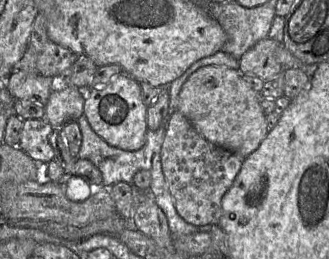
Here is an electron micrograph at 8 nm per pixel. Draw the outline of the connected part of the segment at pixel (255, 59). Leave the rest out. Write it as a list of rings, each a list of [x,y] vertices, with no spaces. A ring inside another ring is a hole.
[[[270,37],[258,41],[239,59],[239,71],[243,75],[253,75],[263,81],[283,73],[276,59],[276,51],[281,43]]]

